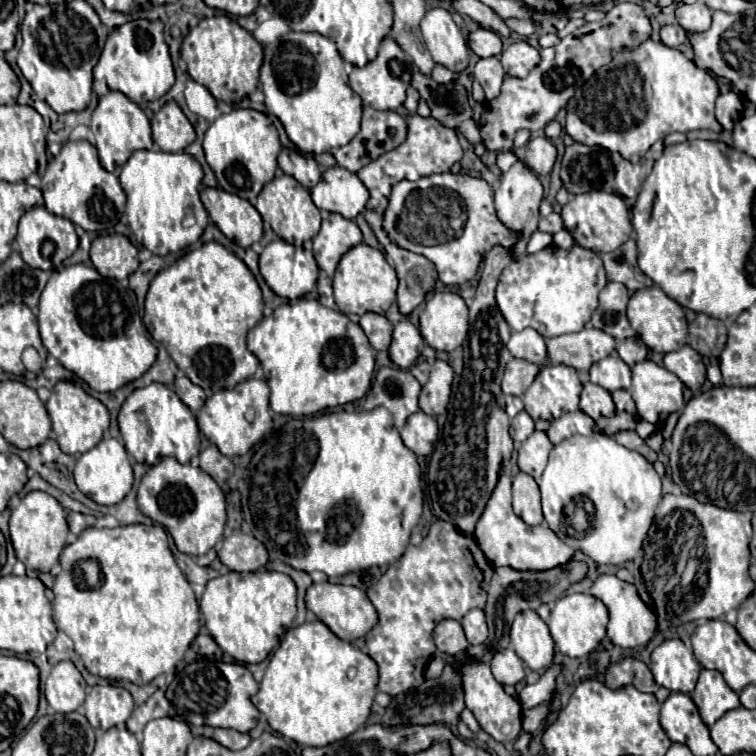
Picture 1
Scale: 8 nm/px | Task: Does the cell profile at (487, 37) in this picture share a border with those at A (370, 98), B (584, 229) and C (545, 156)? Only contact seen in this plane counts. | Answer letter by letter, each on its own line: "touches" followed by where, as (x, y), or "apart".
A: apart
B: apart
C: apart

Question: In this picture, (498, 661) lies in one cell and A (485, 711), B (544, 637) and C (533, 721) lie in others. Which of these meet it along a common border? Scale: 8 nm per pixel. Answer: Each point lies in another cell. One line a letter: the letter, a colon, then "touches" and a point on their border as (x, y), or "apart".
A: touches (493, 675)
B: touches (519, 657)
C: apart

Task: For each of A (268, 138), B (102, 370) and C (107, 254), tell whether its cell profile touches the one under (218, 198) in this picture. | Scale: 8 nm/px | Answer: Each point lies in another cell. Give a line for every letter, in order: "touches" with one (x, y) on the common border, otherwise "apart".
A: touches (236, 194)
B: apart
C: apart

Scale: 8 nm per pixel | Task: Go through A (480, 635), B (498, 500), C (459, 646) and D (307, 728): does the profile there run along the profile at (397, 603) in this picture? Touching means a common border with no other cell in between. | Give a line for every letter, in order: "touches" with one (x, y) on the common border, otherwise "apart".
A: touches (469, 610)
B: touches (483, 551)
C: touches (435, 626)
D: touches (376, 664)

